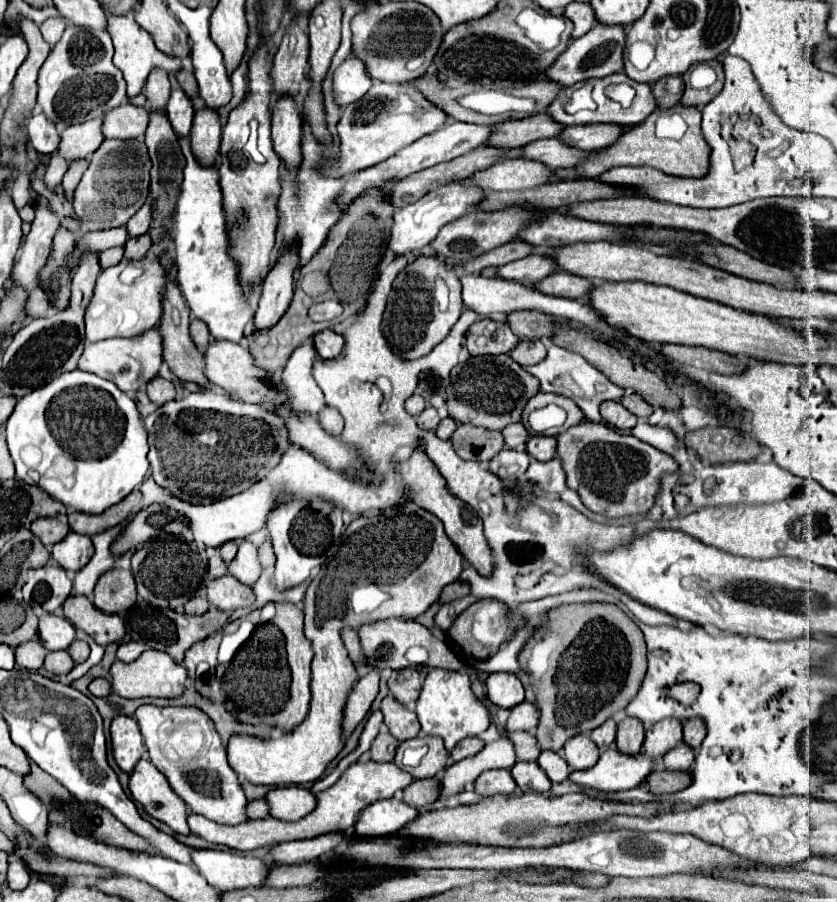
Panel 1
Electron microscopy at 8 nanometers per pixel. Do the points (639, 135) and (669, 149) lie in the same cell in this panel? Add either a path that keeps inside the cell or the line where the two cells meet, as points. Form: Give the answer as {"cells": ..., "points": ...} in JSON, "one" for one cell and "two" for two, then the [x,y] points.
{"cells":"one","points":[[655,145]]}

